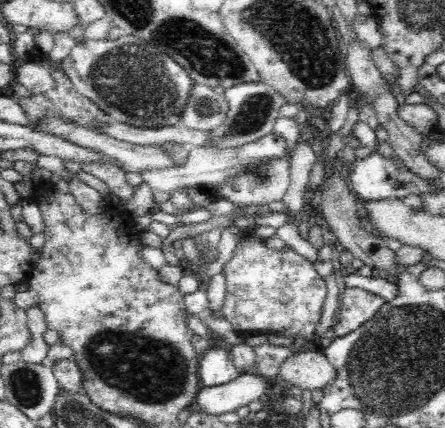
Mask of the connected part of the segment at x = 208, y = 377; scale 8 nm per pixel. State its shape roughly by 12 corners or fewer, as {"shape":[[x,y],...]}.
{"shape":[[229,350],[200,355],[197,374],[204,387],[239,376]]}

